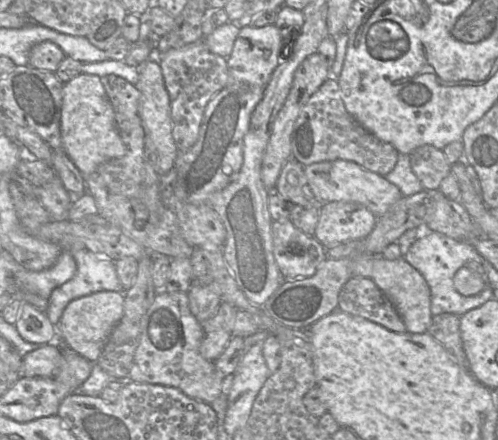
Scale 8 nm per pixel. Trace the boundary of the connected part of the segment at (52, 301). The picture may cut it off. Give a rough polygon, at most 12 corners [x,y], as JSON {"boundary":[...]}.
{"boundary":[[71,249],[75,275],[55,288],[46,315],[58,325],[73,300],[124,293],[115,262]]}

